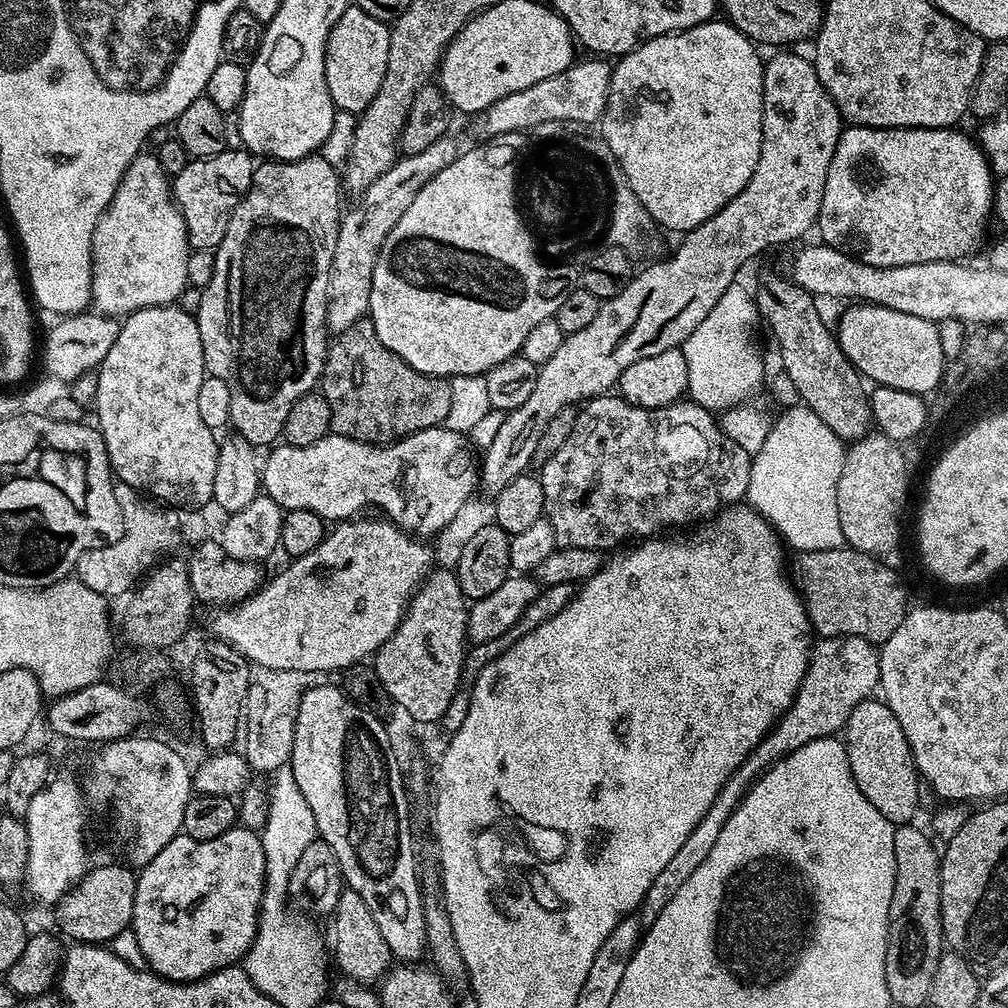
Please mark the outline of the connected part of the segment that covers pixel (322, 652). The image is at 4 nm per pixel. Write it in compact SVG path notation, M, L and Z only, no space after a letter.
M353 518L335 525L336 528L325 535L324 541L314 550L310 550L310 554L305 556L297 556L288 565L277 574L273 580L265 579L260 587L252 593L251 596L245 596L235 606L220 606L215 609L216 612L208 620L208 628L215 639L229 644L234 650L238 650L238 654L242 654L249 665L256 664L260 670L270 671L308 671L315 674L321 672L336 672L347 670L361 662L367 661L369 658L375 657L377 650L382 647L396 632L400 620L408 611L408 603L412 600L412 595L416 593L417 588L424 583L424 577L433 571L432 552L427 548L423 539L409 536L407 532L403 532L397 524L393 524L387 518L379 518L380 520L360 520L361 518Z

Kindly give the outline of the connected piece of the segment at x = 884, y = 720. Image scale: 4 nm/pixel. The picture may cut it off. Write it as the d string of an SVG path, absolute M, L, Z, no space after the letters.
M878 698L863 700L854 708L844 727L842 743L850 758L855 785L882 816L897 826L911 823L920 802L919 772L898 718L888 704Z

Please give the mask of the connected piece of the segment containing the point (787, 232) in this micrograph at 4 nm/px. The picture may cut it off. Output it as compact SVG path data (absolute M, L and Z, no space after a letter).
M780 50L777 52L780 53L772 61L769 59L764 66L762 150L758 154L758 166L754 166L754 174L750 178L750 182L746 182L746 186L742 186L742 190L738 195L730 198L730 202L726 202L726 206L722 206L722 210L718 210L718 214L714 214L714 218L702 222L702 226L698 226L694 231L687 233L681 239L684 241L677 246L676 253L673 256L668 256L665 260L656 260L649 268L644 268L641 272L639 269L633 275L632 281L626 286L626 290L622 290L622 294L614 294L614 298L603 301L594 319L583 330L567 333L562 346L558 346L557 352L546 363L539 365L538 382L534 382L534 391L530 393L530 398L526 398L526 402L522 402L522 406L518 406L518 410L505 415L502 426L498 429L498 434L494 434L494 442L490 442L490 446L483 449L482 456L484 456L484 461L481 459L478 464L478 488L481 493L484 491L488 498L494 498L502 490L506 490L506 486L510 486L510 482L514 482L514 478L523 476L529 471L528 464L531 465L533 463L532 455L538 446L538 438L542 435L542 430L546 430L546 425L549 424L550 418L554 418L554 414L558 414L558 410L571 408L581 402L590 401L595 396L611 393L619 385L622 374L628 367L634 366L634 362L638 362L638 358L651 358L653 354L662 354L662 350L680 348L684 340L690 338L690 334L694 334L694 330L702 323L702 318L706 318L706 314L710 314L710 310L714 310L714 305L718 303L718 298L722 298L722 294L726 294L726 290L730 285L737 283L739 276L736 275L739 274L740 267L751 256L756 256L759 252L764 252L767 248L774 247L775 244L788 244L791 240L800 240L811 228L813 231L817 227L820 219L820 207L822 206L822 194L826 190L826 174L830 174L830 162L834 158L834 150L840 141L842 117L834 98L830 98L826 86L822 86L822 82L816 73L815 63L809 57L807 60L804 56L795 56L792 53L795 51L792 50Z

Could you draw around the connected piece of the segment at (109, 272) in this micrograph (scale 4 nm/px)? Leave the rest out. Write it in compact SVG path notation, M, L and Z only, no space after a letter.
M141 154L134 157L130 162L130 166L125 170L124 176L120 180L118 190L114 194L114 198L108 203L108 209L102 214L102 218L94 226L94 234L92 235L92 299L95 311L104 313L105 316L114 316L123 318L130 312L137 312L143 308L150 306L162 306L163 304L175 304L181 298L184 287L188 284L188 252L190 253L190 245L188 242L188 231L184 225L184 219L178 209L176 202L172 198L172 189L170 187L169 177L165 176L162 166L158 162L158 158L154 154Z

